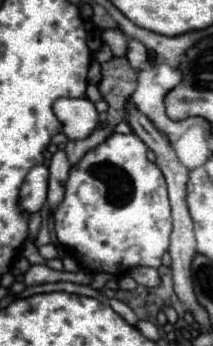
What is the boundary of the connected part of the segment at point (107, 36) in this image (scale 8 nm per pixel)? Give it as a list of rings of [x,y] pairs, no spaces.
[[[106,28],[102,30],[102,42],[110,46],[114,56],[124,56],[126,54],[126,36],[118,28]]]

